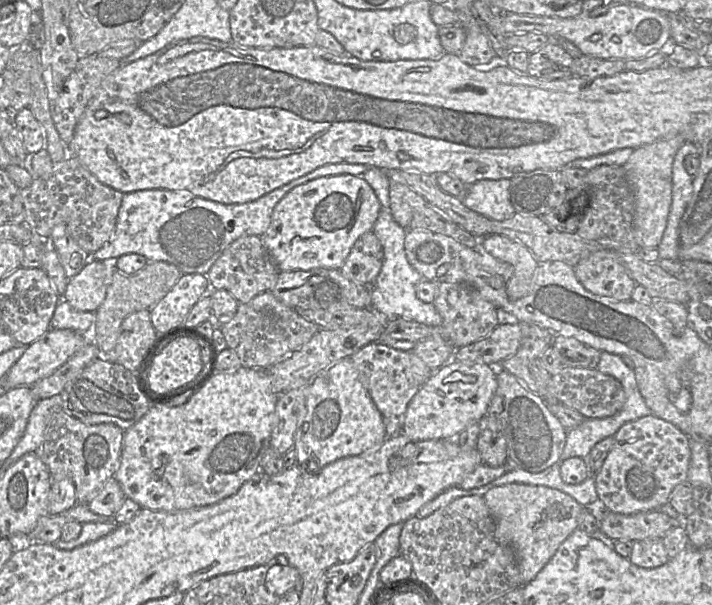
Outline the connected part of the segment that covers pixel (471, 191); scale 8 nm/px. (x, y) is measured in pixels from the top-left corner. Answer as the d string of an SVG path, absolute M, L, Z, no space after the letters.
M511 179L479 180L465 186L461 197L463 204L470 210L495 221L503 221L516 212L510 200Z

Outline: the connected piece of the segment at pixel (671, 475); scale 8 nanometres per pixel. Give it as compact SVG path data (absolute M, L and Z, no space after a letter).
M654 414L622 425L614 434L614 443L595 475L599 507L631 515L658 510L667 504L674 487L687 482L690 441L690 437L679 428Z

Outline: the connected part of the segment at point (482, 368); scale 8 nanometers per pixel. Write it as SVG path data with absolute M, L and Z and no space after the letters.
M450 360L432 373L408 404L402 433L413 441L456 439L469 425L478 423L486 415L498 386L496 373L497 366L482 363L465 364Z

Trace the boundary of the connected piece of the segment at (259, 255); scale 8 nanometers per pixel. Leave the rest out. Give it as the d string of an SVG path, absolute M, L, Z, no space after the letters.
M246 235L231 243L214 262L206 275L209 280L209 291L225 290L239 304L249 304L255 296L274 288L279 272L261 236Z

